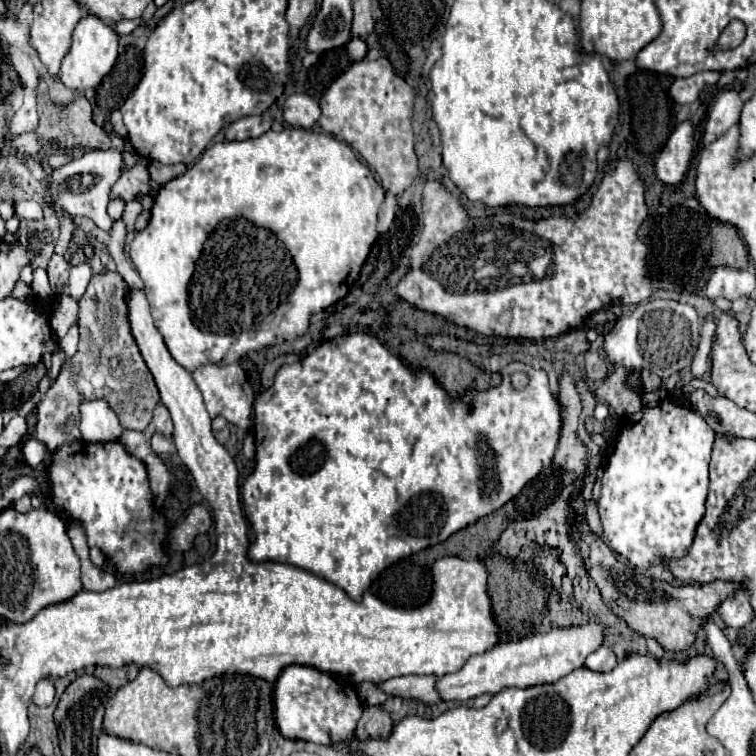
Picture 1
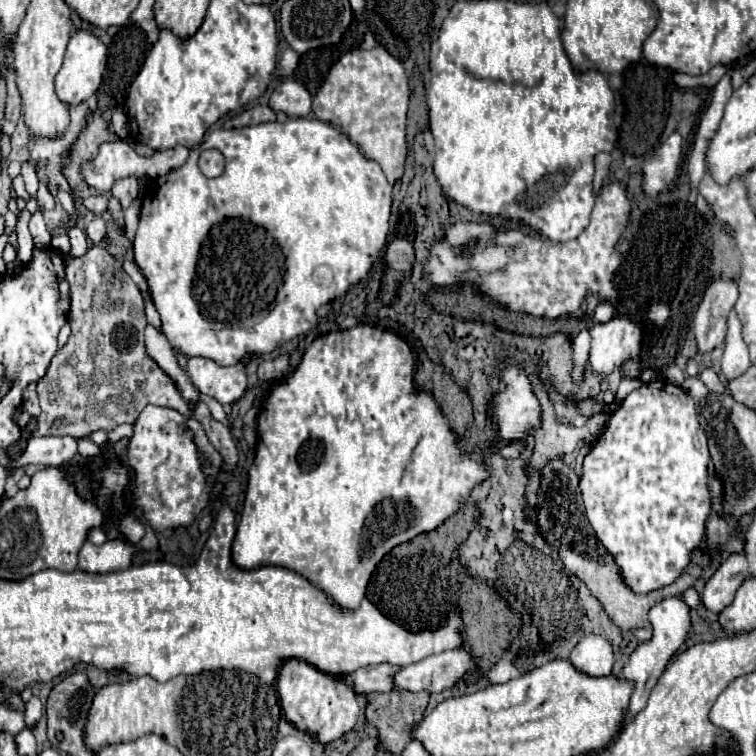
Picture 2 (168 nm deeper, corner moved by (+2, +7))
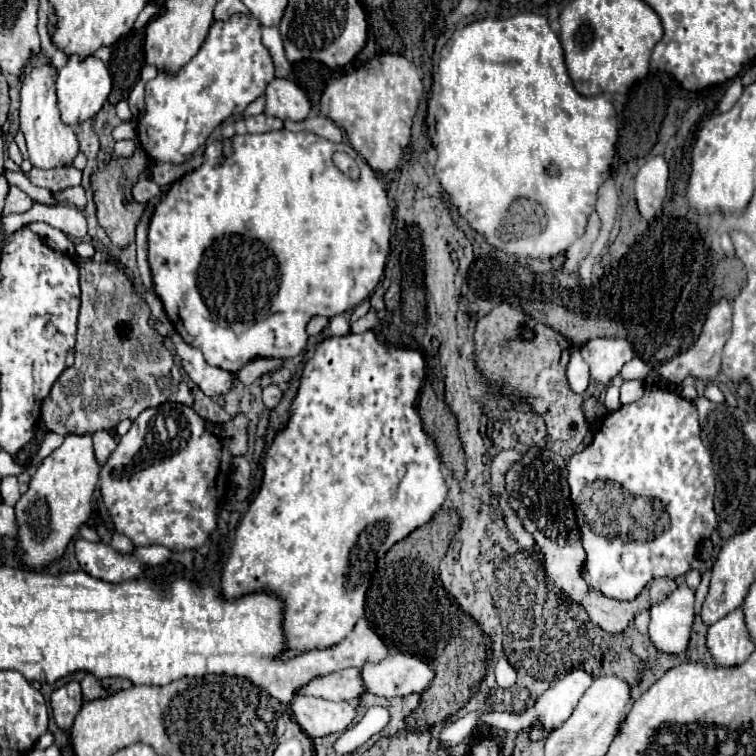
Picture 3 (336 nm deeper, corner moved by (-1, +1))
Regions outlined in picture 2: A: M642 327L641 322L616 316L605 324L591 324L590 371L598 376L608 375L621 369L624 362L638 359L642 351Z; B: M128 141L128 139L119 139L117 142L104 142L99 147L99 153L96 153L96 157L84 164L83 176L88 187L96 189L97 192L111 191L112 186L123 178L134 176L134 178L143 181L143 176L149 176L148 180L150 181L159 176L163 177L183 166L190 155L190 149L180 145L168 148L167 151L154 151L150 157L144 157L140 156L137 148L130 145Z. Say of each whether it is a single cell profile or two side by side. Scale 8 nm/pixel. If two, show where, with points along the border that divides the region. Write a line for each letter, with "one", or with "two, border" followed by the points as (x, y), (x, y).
A: one
B: one

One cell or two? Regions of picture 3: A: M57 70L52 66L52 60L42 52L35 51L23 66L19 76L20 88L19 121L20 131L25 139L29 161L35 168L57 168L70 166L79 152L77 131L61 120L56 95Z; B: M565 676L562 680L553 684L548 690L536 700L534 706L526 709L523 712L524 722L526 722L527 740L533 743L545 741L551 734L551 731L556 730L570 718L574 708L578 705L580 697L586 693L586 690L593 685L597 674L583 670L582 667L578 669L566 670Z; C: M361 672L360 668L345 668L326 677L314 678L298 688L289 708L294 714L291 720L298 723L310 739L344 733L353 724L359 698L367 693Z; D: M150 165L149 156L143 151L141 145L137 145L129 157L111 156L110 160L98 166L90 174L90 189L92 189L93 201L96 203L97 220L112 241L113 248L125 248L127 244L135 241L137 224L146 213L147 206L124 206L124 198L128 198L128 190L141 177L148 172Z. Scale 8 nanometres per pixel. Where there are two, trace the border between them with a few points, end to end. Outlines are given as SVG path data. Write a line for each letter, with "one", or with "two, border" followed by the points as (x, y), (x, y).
A: one
B: two, border (526, 728), (533, 722), (539, 721), (550, 731)
C: two, border (295, 695), (309, 694), (331, 700), (352, 700), (356, 702)
D: one

